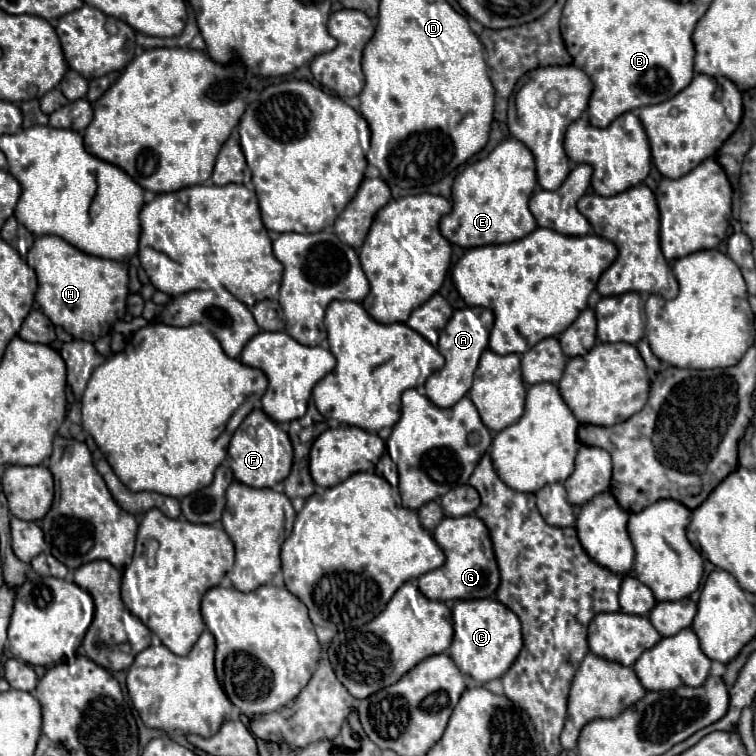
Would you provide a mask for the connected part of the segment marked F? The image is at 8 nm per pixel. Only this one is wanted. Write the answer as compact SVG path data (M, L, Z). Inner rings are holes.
M253 409L247 415L247 419L231 437L227 449L227 465L231 467L235 479L249 487L273 487L275 483L283 481L291 471L291 461L293 461L293 447L287 433L275 421L271 421L261 409ZM247 427L253 427L255 433L251 435Z

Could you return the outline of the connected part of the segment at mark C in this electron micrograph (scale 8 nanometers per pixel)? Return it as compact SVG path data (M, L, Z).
M473 599L473 601L455 601L453 605L453 629L455 637L449 647L449 657L479 683L499 679L517 659L523 637L521 623L517 615L495 599Z

